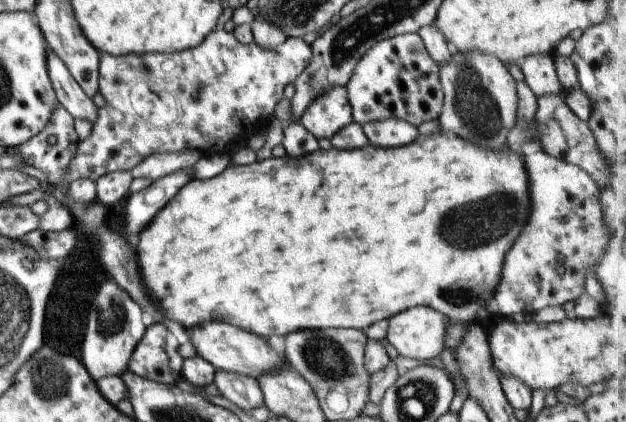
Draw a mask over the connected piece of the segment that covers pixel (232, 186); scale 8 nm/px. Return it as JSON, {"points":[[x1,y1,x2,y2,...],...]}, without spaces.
{"points":[[440,131,427,136,419,134,412,143,397,148,376,147,368,143,366,147,349,150,318,148,314,153,296,159,290,155,282,155,256,161,252,165,232,164,212,179,193,178,154,215,150,225,142,229,136,245,142,281,150,299,154,299,162,309,162,315,186,330,210,321,226,322,260,337,280,337,307,329,361,330,416,306,428,306,452,321,472,324,483,315,486,303,493,302,494,289,500,281,506,253,530,217,530,181,524,158,516,154,508,147,500,151,484,149,452,133]]}

